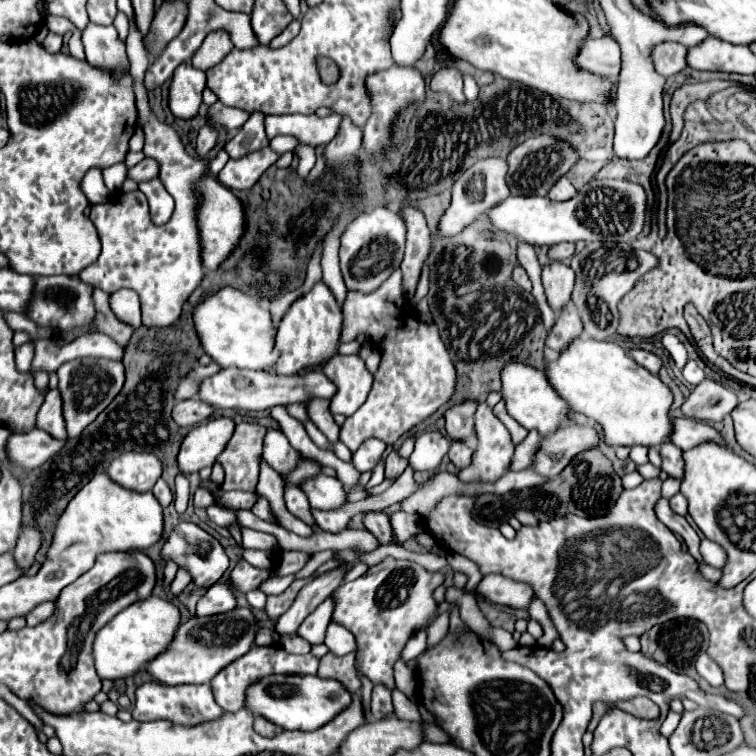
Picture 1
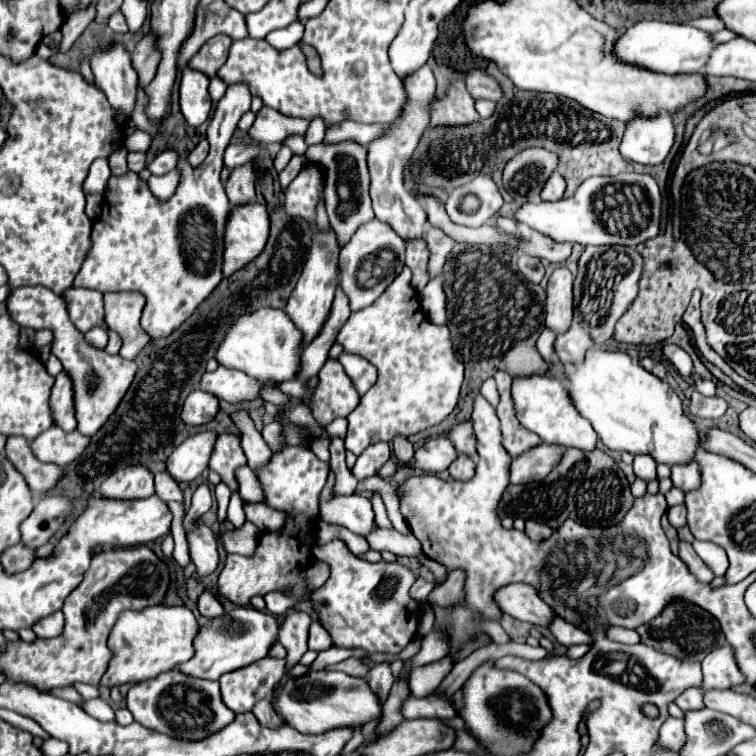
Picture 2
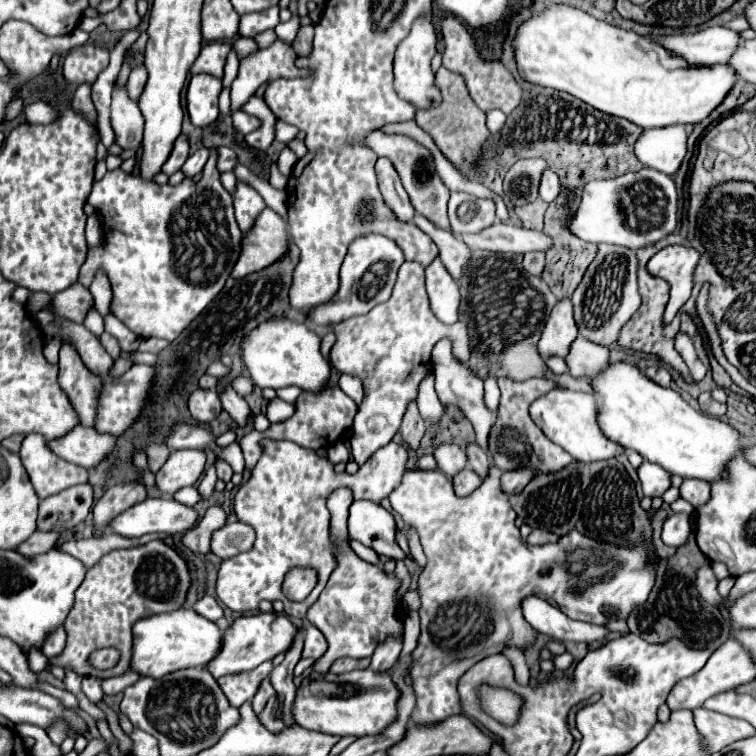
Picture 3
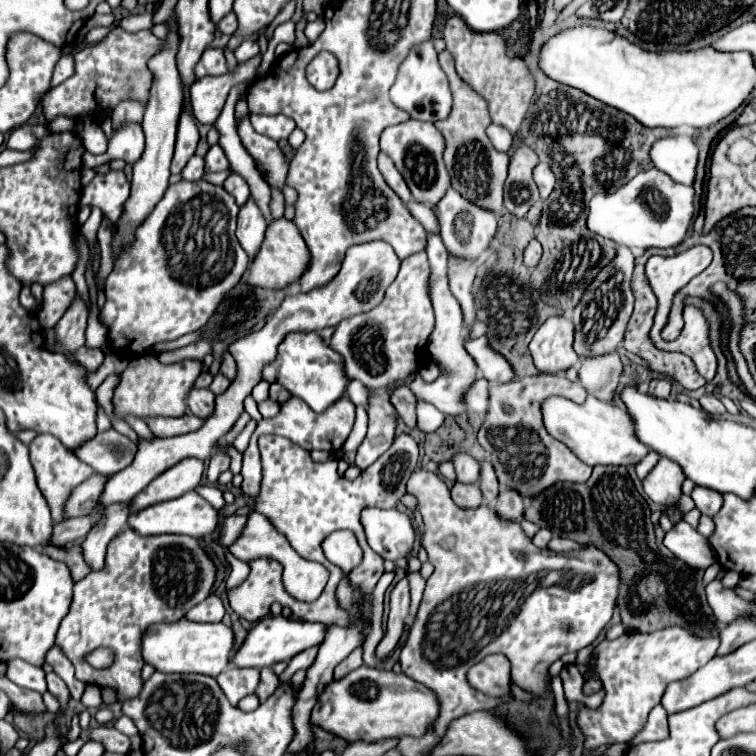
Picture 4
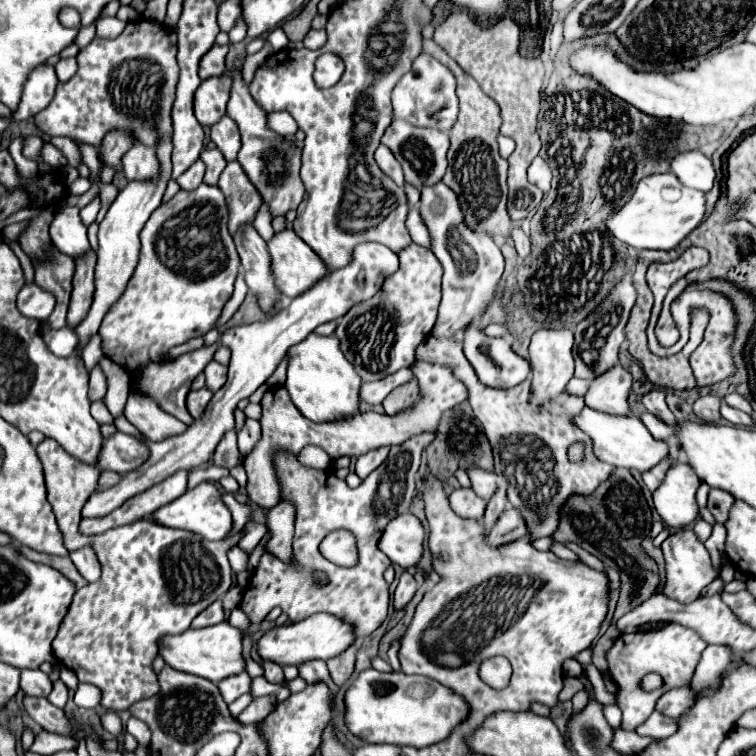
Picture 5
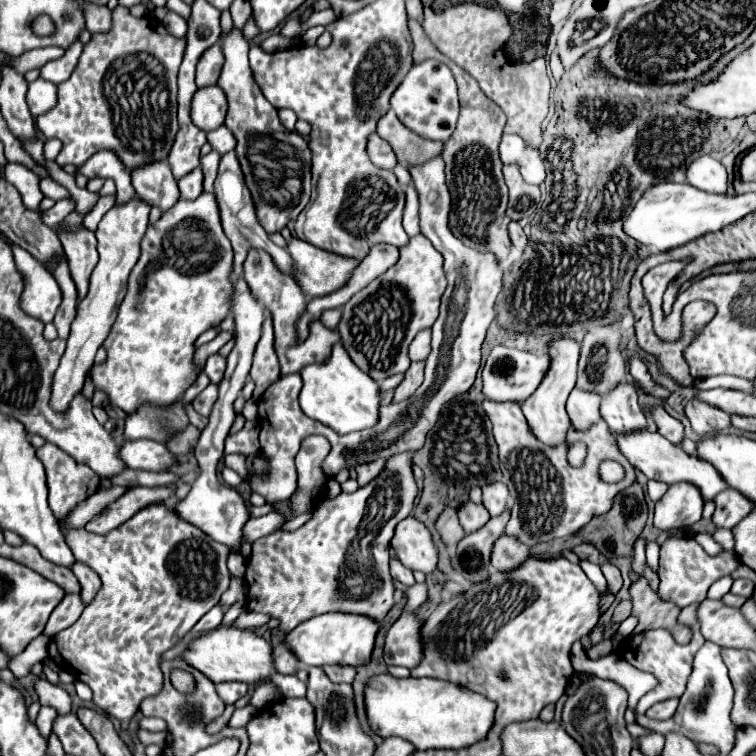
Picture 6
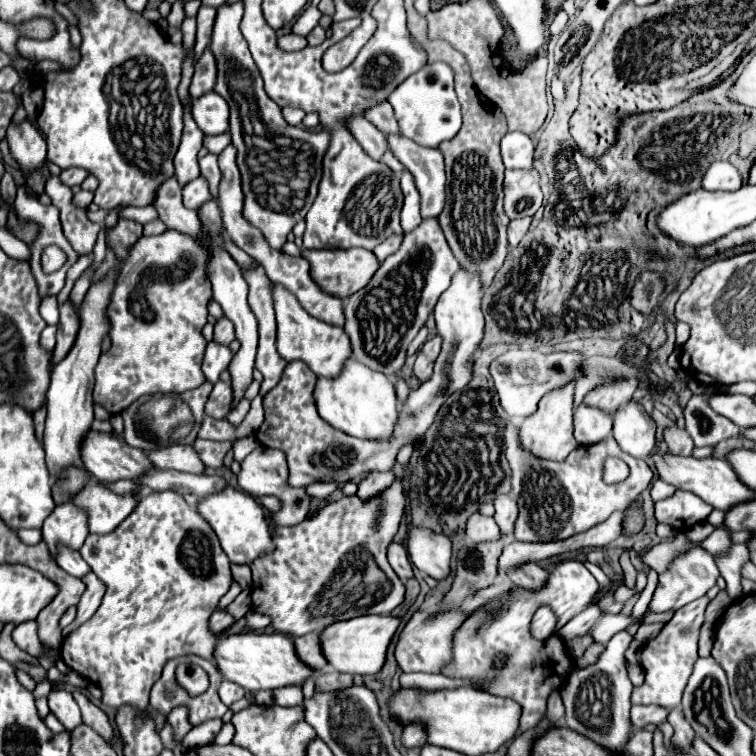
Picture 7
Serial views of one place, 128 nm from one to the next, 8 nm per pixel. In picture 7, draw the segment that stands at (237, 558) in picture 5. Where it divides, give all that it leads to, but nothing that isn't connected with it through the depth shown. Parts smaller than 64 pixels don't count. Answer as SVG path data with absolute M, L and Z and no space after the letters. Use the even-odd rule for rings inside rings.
M232 564L232 578L242 586L242 588L248 588L252 578L250 578L250 568L248 566L238 566L238 564Z

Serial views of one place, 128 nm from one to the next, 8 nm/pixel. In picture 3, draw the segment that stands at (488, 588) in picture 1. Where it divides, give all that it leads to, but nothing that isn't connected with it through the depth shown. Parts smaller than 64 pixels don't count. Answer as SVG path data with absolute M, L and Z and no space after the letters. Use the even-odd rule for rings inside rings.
M528 596L522 600L522 616L536 632L560 642L594 642L608 634L604 626L578 622L564 616L540 596Z

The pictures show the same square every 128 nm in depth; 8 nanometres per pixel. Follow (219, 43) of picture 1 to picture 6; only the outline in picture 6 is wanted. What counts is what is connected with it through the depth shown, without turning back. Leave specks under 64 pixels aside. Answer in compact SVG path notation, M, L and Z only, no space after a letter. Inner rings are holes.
M216 44L212 48L208 48L200 60L198 60L198 68L196 68L196 86L210 86L218 82L220 70L224 64L224 54L222 54L222 46Z

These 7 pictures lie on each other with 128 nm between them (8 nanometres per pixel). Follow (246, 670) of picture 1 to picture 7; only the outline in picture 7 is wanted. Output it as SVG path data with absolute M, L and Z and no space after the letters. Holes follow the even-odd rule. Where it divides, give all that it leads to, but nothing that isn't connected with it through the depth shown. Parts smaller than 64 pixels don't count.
M224 680L224 682L220 684L218 694L220 694L220 700L222 700L226 706L230 706L232 702L236 702L236 700L244 698L244 696L246 696L246 690L244 690L244 688L240 688L238 684L232 684L232 682Z

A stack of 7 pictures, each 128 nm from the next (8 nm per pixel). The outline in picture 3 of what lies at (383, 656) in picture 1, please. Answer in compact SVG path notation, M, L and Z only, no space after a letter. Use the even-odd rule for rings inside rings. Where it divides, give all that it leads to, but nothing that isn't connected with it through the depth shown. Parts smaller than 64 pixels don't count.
M338 442L336 446L332 446L328 450L328 460L330 462L348 462L350 460L350 452L348 448L344 446L344 442ZM336 488L328 496L328 510L332 514L332 542L336 550L336 568L332 570L326 588L318 596L318 600L308 608L306 618L326 636L328 650L326 654L316 662L318 672L328 672L328 666L344 656L350 658L364 658L372 656L376 646L382 644L388 636L402 636L404 624L398 616L398 598L396 590L400 588L400 580L386 574L380 566L364 562L354 554L348 540L348 508L352 504L352 490L350 488Z

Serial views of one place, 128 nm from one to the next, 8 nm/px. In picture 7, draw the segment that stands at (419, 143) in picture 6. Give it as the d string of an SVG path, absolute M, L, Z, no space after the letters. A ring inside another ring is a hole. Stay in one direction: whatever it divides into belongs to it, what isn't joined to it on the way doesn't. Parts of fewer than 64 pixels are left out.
M382 102L378 104L376 108L370 108L366 112L366 118L384 134L400 134L398 130L398 122L394 118L394 110L388 102Z

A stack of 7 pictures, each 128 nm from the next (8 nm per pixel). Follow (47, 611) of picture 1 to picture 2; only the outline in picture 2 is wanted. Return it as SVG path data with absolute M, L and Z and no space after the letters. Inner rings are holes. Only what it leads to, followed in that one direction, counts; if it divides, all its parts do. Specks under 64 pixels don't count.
M60 610L58 612L52 612L50 616L40 618L32 626L32 630L36 632L38 638L54 638L54 636L58 636L62 632L62 628L64 628L64 616L62 616Z

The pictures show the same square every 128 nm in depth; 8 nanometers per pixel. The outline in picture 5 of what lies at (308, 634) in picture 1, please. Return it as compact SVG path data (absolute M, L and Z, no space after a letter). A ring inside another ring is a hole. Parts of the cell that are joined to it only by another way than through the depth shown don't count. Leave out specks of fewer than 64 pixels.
M308 660L308 662L304 662L304 664L298 666L298 672L300 672L300 676L308 684L312 684L316 680L324 680L332 688L332 694L338 692L338 686L332 684L332 678L328 676L328 668L326 668L326 662L324 660ZM262 696L262 698L256 698L240 716L238 720L242 724L248 724L248 722L256 722L256 720L262 720L266 718L272 710L276 708L276 698L274 696Z

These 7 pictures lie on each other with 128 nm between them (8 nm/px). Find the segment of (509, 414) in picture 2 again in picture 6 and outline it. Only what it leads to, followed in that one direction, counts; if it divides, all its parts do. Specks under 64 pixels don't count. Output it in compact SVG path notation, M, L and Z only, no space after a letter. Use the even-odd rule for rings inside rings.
M424 329L424 332L420 332L412 344L410 344L410 358L412 362L420 362L420 360L426 360L428 354L431 351L431 329ZM484 398L482 410L484 416L492 422L492 434L500 450L502 482L510 490L512 518L506 526L506 532L512 532L512 536L516 536L526 546L576 534L594 516L608 512L612 496L636 480L636 470L632 464L628 464L628 460L624 460L624 456L620 456L620 452L616 452L616 444L612 444L612 434L604 420L598 420L588 430L574 430L574 426L568 428L568 442L582 440L588 446L584 466L572 468L566 460L568 444L546 446L540 442L524 420L518 402L494 402ZM604 460L618 460L622 464L624 478L620 482L608 484L600 478L600 464Z

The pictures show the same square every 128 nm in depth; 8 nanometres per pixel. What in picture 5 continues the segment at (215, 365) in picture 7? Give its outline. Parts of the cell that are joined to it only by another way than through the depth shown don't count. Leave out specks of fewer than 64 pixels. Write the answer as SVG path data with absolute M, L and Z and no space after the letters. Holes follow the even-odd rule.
M212 360L206 366L206 370L204 370L204 374L206 374L206 388L212 390L212 392L216 392L218 388L222 388L224 382L226 382L226 372L228 372L226 366L222 366L222 364L218 364L218 362Z

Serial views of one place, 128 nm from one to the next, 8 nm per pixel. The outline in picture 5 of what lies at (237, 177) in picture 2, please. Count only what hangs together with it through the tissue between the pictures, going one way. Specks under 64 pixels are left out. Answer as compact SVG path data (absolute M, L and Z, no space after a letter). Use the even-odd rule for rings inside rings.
M246 224L244 228L238 228L238 232L234 234L234 242L244 266L244 280L248 288L258 294L260 306L264 310L272 310L274 302L278 300L278 292L272 284L270 256L266 242L256 232L254 224Z

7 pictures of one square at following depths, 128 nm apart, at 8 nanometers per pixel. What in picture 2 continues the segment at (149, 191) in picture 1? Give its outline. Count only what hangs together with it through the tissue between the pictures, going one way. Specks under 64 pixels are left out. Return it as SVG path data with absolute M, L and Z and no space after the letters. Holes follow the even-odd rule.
M172 170L166 176L150 176L148 178L148 188L152 194L156 194L158 200L168 200L168 196L172 196L172 192L176 190L178 184L178 172Z

